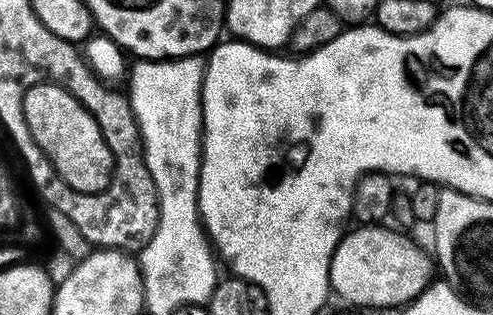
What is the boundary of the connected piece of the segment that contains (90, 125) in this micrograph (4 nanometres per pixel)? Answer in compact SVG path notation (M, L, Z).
M53 81L30 87L26 92L24 110L30 135L63 182L83 194L101 194L108 189L114 169L112 147L108 146L105 131L97 124L95 116L67 87Z

